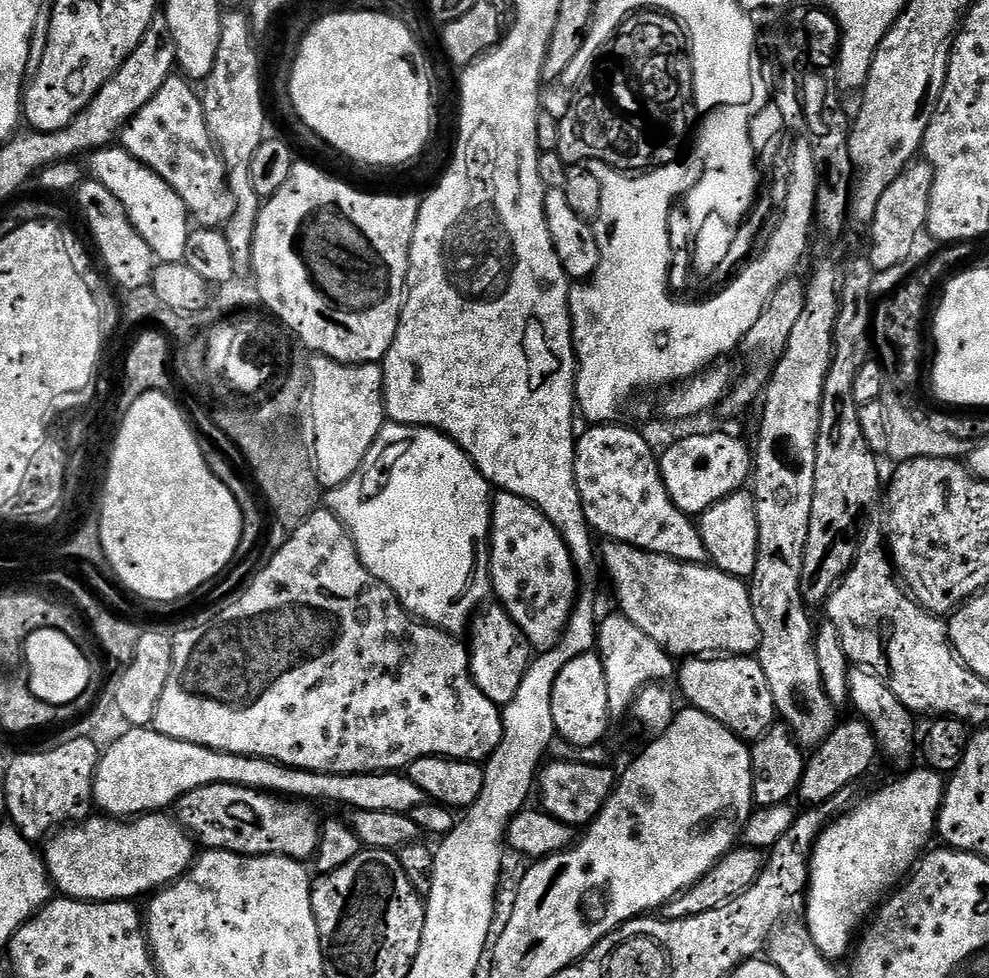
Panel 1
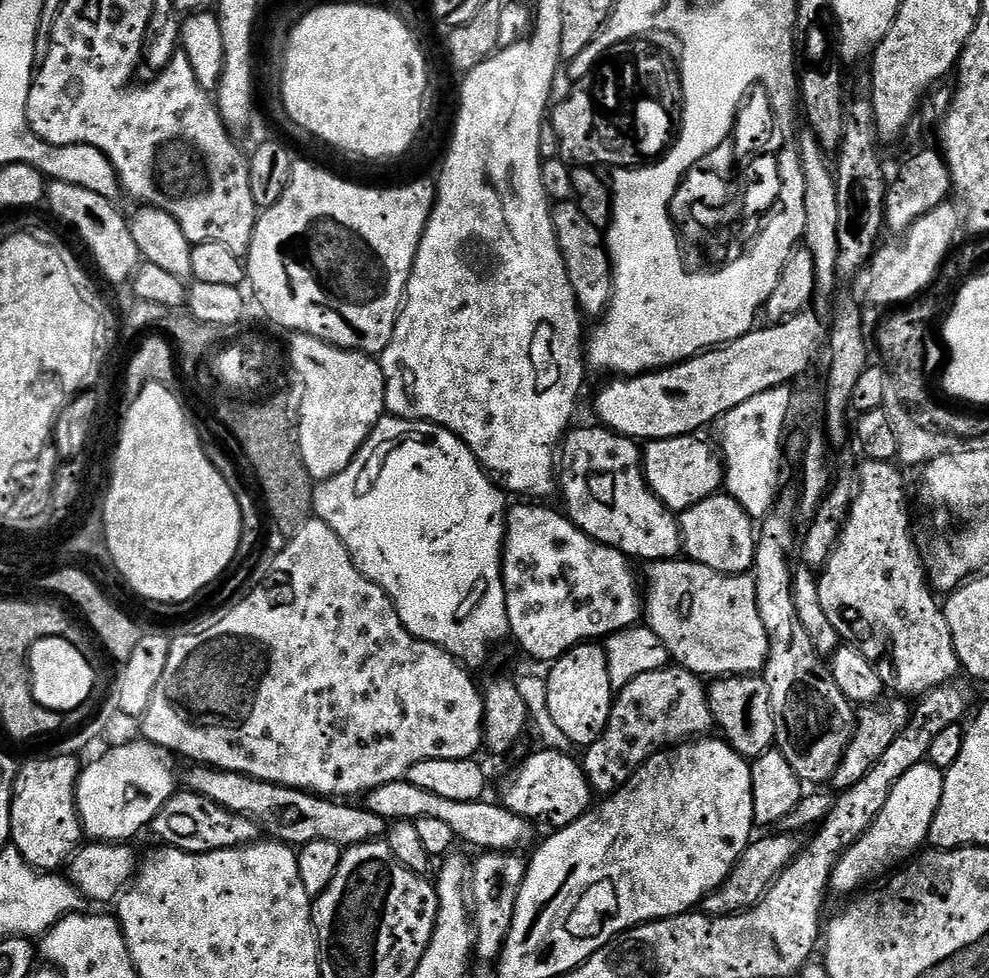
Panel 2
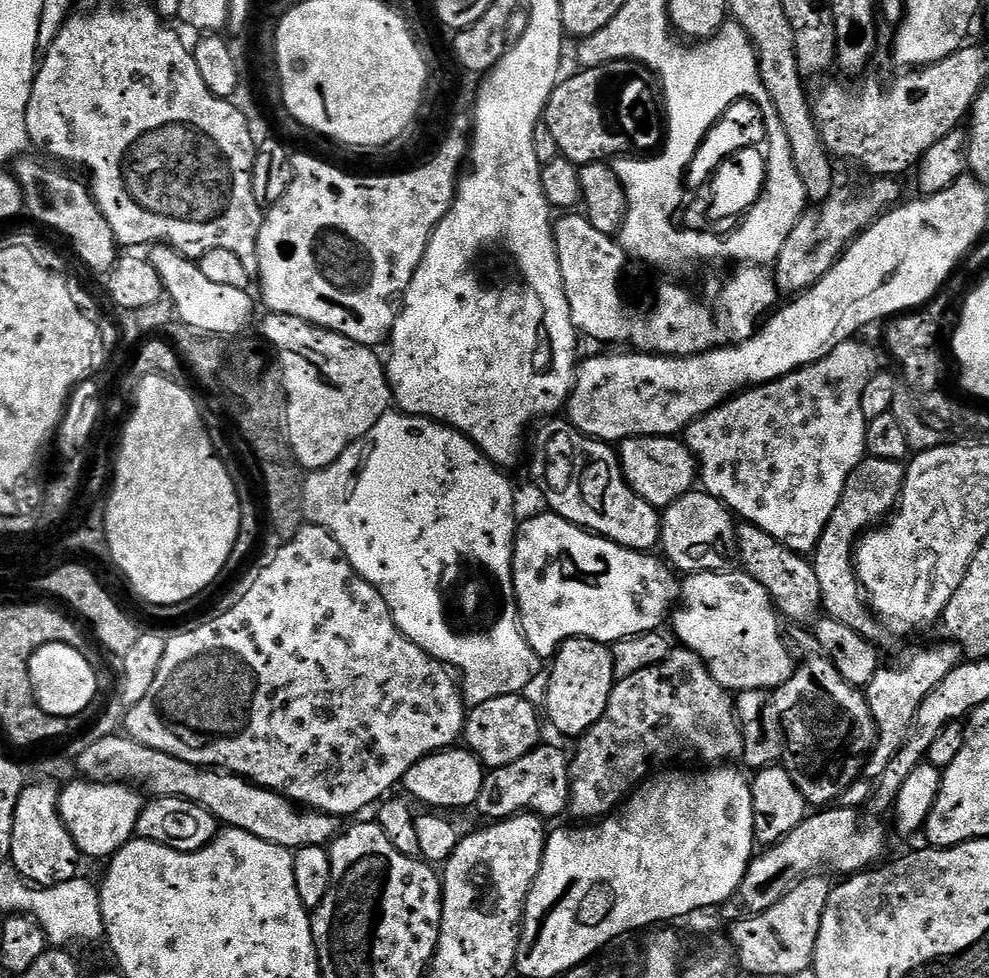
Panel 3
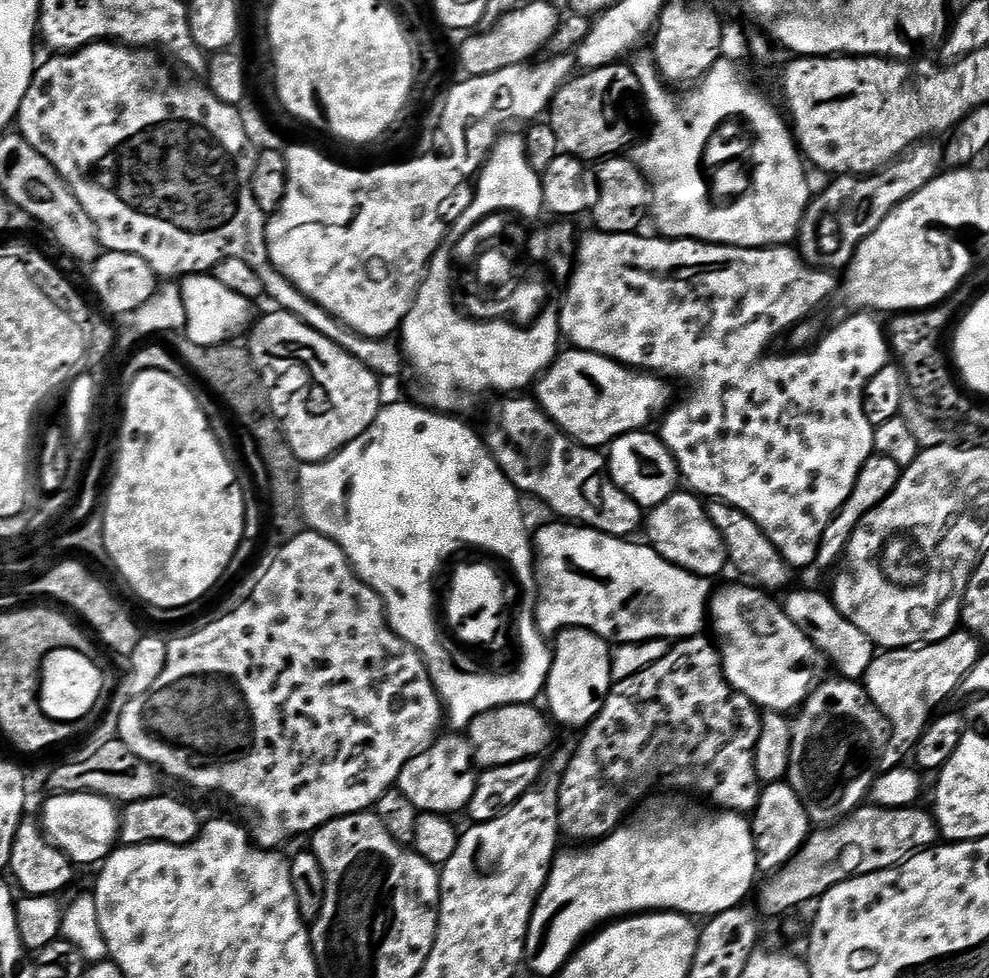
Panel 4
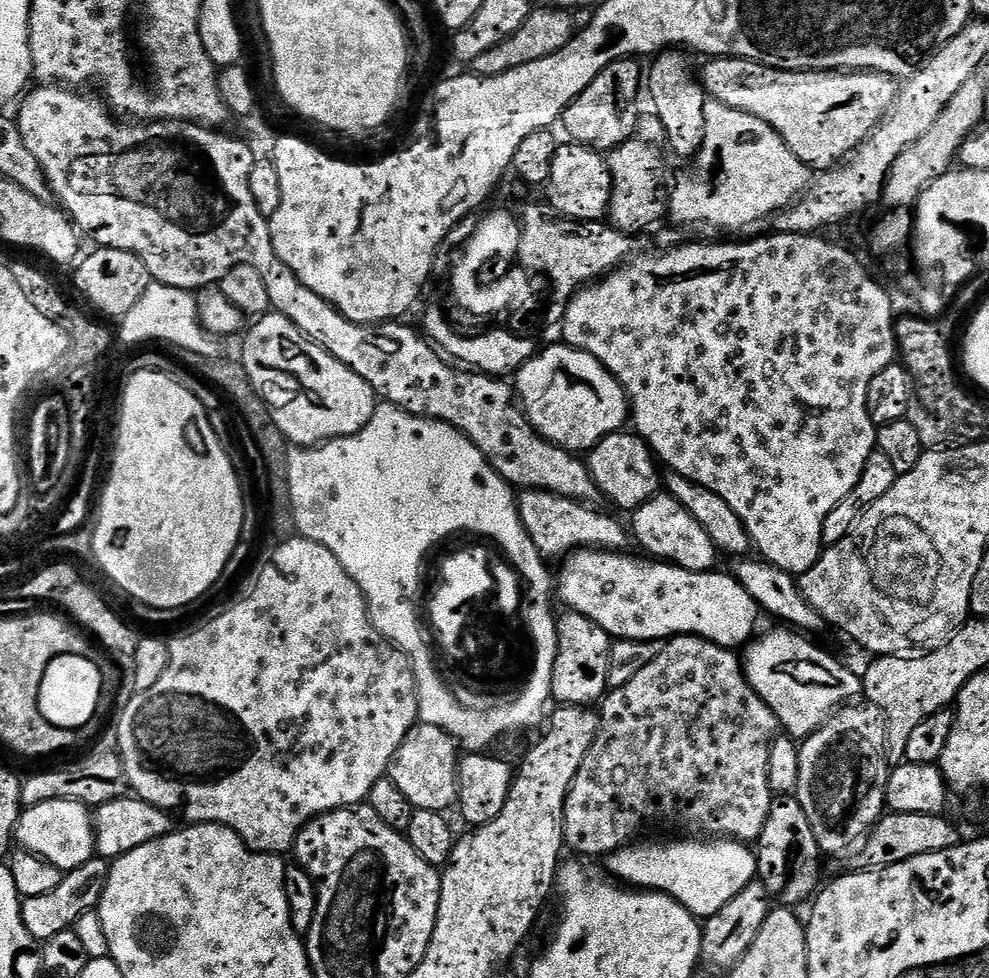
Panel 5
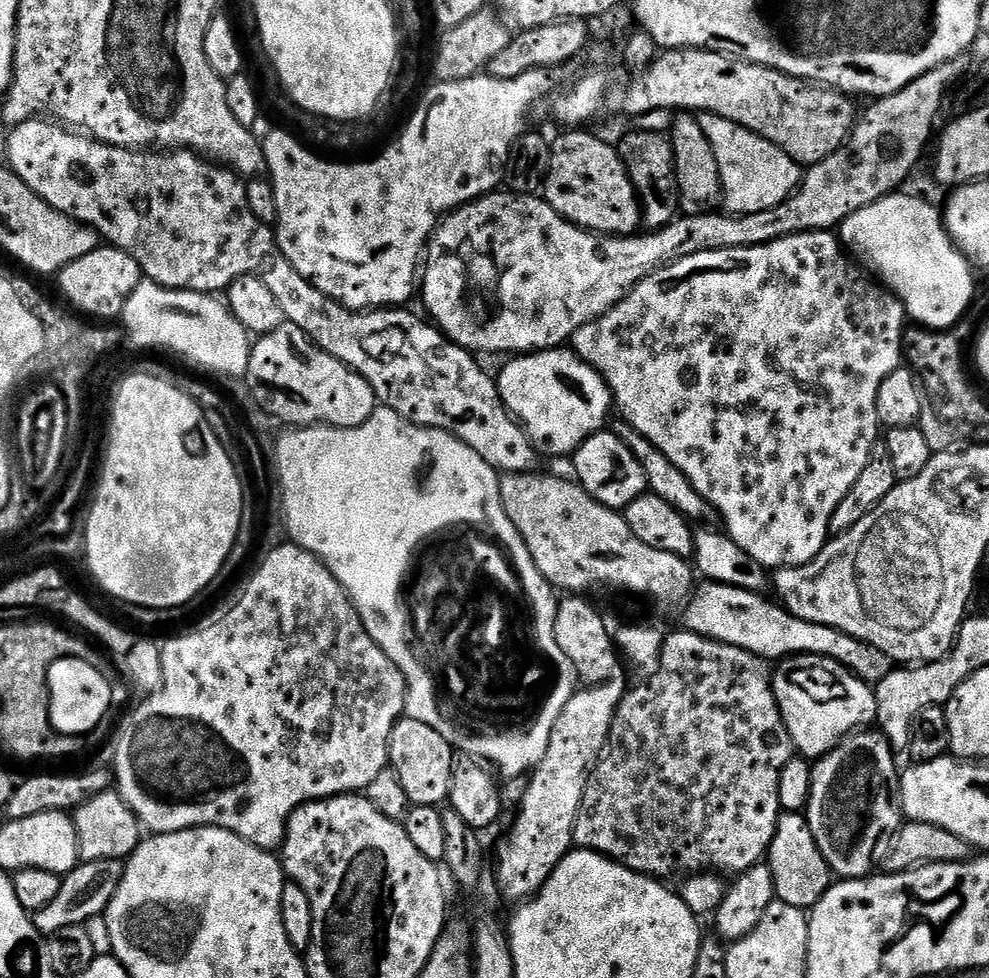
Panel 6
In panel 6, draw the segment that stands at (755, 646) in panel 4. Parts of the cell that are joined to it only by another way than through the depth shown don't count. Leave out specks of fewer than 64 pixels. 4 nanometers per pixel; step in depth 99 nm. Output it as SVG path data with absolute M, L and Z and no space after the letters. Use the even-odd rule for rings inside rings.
M825 656L787 657L775 665L770 679L782 714L782 722L786 722L786 730L792 739L792 747L809 761L819 760L845 736L851 736L861 726L871 725L876 719L875 691L859 680L849 668L843 668L841 664Z

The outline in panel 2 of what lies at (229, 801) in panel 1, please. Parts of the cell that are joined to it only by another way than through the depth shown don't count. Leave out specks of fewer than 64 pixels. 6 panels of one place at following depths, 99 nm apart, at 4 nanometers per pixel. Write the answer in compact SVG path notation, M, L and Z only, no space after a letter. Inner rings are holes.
M180 790L173 794L158 810L152 820L151 831L156 831L156 836L161 845L177 848L180 852L213 852L223 848L242 848L245 844L257 843L258 825L249 816L226 810L210 798Z

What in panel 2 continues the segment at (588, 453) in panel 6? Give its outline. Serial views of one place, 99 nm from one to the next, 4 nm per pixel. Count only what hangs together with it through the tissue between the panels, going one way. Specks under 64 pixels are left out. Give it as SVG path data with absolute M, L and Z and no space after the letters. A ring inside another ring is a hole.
M695 435L653 440L643 449L644 477L652 492L673 513L679 514L706 498L717 495L724 482L724 461L711 443Z

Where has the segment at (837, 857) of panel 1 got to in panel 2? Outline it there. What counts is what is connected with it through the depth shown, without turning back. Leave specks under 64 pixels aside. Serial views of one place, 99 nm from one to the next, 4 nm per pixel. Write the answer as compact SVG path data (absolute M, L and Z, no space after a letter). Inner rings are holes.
M925 762L906 770L906 774L902 774L890 790L886 806L882 806L866 834L862 834L862 838L855 840L840 855L840 861L832 871L831 891L859 893L865 886L887 877L893 870L911 861L928 844L928 831L934 822L938 802L942 802L943 789L944 772L932 764Z

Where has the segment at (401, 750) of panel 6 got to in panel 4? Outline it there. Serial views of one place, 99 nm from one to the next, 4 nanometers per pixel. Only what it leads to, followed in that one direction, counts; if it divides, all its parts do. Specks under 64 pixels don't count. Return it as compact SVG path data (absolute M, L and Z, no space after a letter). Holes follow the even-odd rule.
M441 735L402 766L398 786L421 812L463 813L474 796L478 772L473 763L472 747L467 735L452 735L456 736Z

